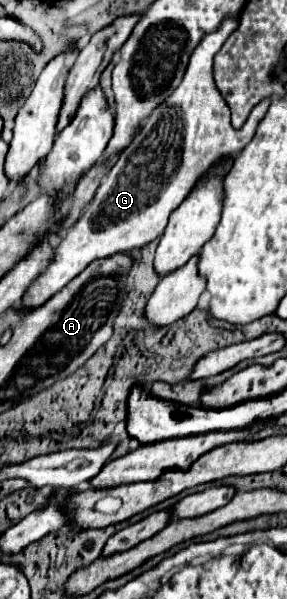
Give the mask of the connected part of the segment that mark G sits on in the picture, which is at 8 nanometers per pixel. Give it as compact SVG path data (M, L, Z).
M228 18L216 32L202 38L190 56L182 84L174 90L174 96L166 98L148 116L130 148L118 156L108 176L102 178L92 206L60 240L48 270L34 280L22 296L24 306L34 308L44 304L72 278L76 278L92 260L144 246L162 236L170 212L186 198L202 170L224 154L238 154L250 142L258 122L270 106L270 98L258 102L244 126L234 130L230 124L230 108L214 84L214 56L236 26L238 18Z

